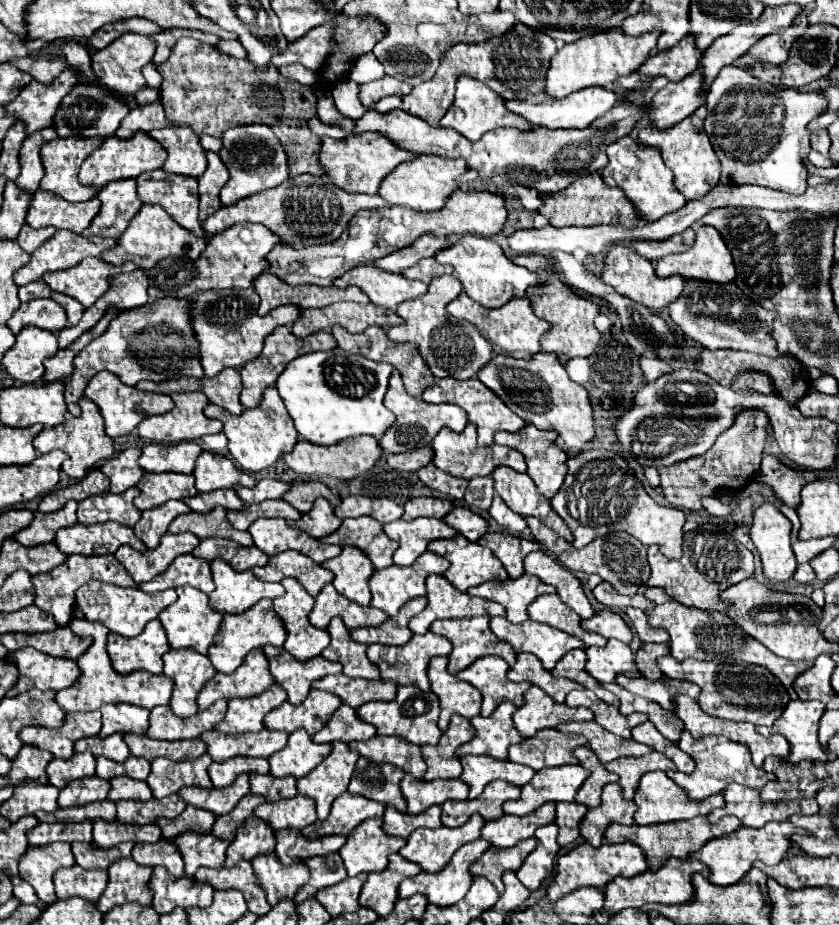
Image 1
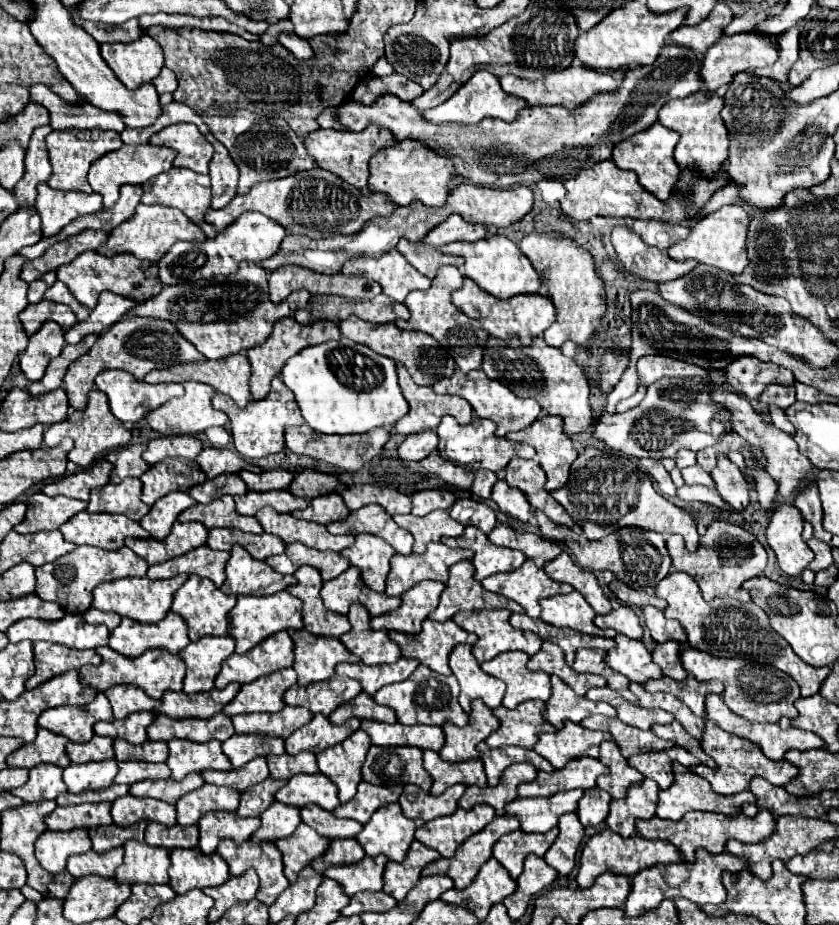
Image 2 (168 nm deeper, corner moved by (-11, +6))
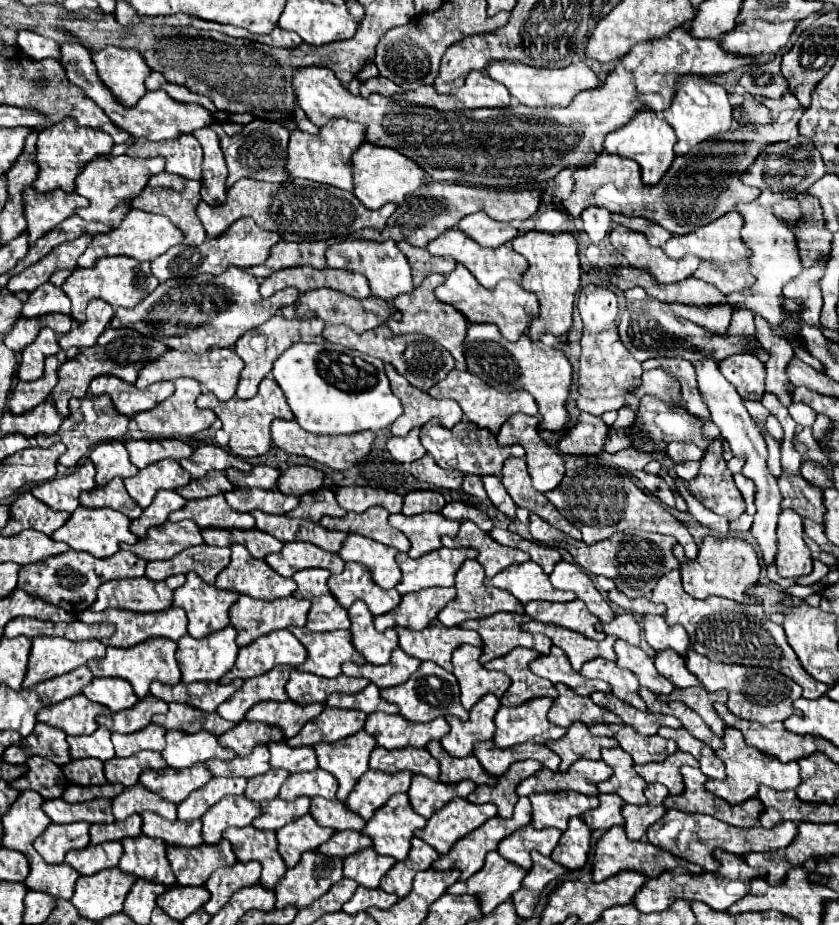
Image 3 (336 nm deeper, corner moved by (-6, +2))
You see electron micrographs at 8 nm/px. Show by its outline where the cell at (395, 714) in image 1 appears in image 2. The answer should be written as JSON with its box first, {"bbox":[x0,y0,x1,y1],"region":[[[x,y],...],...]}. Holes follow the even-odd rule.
{"bbox":[375,666,469,726],"region":[[[419,666],[407,680],[397,684],[387,684],[375,694],[377,704],[391,706],[397,712],[397,720],[401,724],[457,724],[465,726],[469,722],[469,714],[459,706],[459,684],[457,678],[435,674],[435,670],[427,670],[427,666]]]}

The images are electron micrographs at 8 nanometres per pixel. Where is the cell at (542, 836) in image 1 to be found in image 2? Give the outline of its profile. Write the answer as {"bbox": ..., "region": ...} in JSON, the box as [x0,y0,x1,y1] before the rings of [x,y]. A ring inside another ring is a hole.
{"bbox":[543,814,585,876],"region":[[[563,814],[559,818],[559,836],[543,856],[549,866],[553,866],[559,876],[567,876],[575,868],[575,856],[579,852],[581,840],[585,836],[585,828],[579,822],[577,814]]]}

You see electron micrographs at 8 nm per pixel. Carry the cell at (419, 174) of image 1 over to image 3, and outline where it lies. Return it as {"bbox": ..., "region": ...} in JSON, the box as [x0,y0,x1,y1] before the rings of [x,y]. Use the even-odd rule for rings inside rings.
{"bbox":[354,142,424,210],"region":[[[364,142],[354,152],[354,196],[370,210],[378,210],[384,204],[400,206],[408,194],[412,194],[424,184],[424,180],[424,168],[394,148]]]}

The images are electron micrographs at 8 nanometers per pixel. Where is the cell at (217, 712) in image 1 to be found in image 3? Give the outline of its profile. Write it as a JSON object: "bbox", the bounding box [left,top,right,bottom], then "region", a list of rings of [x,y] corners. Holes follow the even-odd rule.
{"bbox":[150,678,242,712],"region":[[[236,678],[234,682],[222,686],[222,684],[214,684],[214,686],[206,686],[202,682],[196,682],[194,686],[166,686],[162,682],[152,682],[150,684],[150,692],[154,698],[170,704],[170,702],[180,702],[180,704],[188,704],[192,708],[198,708],[202,712],[216,712],[216,708],[228,700],[234,692],[238,692],[242,686],[242,680]]]}

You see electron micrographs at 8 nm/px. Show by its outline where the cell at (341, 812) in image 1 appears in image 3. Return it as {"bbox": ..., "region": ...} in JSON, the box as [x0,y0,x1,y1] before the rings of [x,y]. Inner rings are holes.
{"bbox":[346,770,412,820],"region":[[[368,770],[350,792],[346,800],[346,808],[364,820],[370,820],[374,810],[378,810],[390,796],[404,792],[402,782],[408,782],[410,786],[410,778],[412,776],[408,772],[388,776],[382,772]]]}

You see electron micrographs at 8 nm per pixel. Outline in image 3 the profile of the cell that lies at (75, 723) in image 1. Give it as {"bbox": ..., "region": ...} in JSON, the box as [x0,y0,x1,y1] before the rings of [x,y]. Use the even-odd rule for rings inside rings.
{"bbox":[36,694,110,736],"region":[[[80,694],[66,702],[58,702],[54,706],[42,708],[36,720],[50,724],[54,728],[60,728],[68,736],[88,736],[98,728],[96,716],[100,714],[110,716],[110,710],[106,710],[104,706],[98,706],[96,702],[90,702],[84,694]]]}

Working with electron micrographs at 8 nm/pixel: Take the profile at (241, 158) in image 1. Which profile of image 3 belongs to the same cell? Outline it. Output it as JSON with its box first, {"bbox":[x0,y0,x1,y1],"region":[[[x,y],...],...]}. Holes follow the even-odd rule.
{"bbox":[214,112,290,188],"region":[[[216,112],[214,114],[214,124],[222,152],[226,156],[228,164],[228,182],[226,186],[230,188],[234,182],[240,178],[252,178],[252,180],[264,180],[264,182],[286,182],[290,180],[290,174],[286,170],[286,152],[288,152],[288,138],[290,132],[280,124],[280,122],[268,122],[268,120],[252,120],[242,128],[242,132],[228,136],[220,128],[220,122],[228,122],[228,114]]]}

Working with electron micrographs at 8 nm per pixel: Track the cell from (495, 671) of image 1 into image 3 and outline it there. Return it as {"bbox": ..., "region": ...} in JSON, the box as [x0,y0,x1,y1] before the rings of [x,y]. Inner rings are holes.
{"bbox":[500,648,558,706],"region":[[[514,648],[512,652],[508,652],[504,656],[504,664],[506,664],[504,674],[510,676],[512,684],[500,700],[502,706],[520,706],[532,698],[542,698],[542,696],[556,698],[558,696],[558,692],[550,680],[540,678],[530,672],[528,662],[534,660],[536,656],[538,656],[538,652],[530,650],[530,648]]]}

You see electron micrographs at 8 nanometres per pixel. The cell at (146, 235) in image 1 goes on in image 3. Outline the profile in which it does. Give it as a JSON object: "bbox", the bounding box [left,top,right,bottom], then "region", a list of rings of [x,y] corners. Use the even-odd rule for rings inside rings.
{"bbox":[78,208,184,268],"region":[[[132,208],[126,214],[126,220],[122,220],[118,228],[114,228],[108,234],[96,234],[94,236],[92,244],[86,248],[86,252],[78,260],[78,266],[90,268],[90,266],[94,266],[96,258],[102,258],[102,256],[130,256],[138,262],[144,262],[144,260],[152,262],[154,258],[164,254],[170,246],[176,246],[182,242],[184,242],[182,230],[178,230],[178,226],[174,226],[166,216],[158,216],[158,214],[150,214],[150,212]]]}

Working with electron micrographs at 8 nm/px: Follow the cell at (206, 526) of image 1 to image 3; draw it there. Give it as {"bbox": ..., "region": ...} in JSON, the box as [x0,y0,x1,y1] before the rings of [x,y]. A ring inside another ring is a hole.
{"bbox":[168,494,256,530],"region":[[[222,494],[204,500],[190,500],[182,510],[170,514],[168,520],[170,522],[194,520],[200,528],[230,528],[230,530],[232,528],[250,530],[256,524],[250,514],[238,514],[236,510],[230,510]]]}

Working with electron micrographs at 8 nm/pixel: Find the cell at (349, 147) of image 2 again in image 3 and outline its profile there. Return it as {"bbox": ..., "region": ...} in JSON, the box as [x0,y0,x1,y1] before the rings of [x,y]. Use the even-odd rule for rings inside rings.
{"bbox":[288,120,366,192],"region":[[[334,120],[320,128],[318,136],[306,134],[302,130],[294,130],[290,134],[290,146],[288,146],[288,170],[292,178],[308,178],[314,182],[330,184],[342,190],[352,192],[354,180],[352,180],[352,154],[366,142],[366,124],[350,122],[350,120]]]}

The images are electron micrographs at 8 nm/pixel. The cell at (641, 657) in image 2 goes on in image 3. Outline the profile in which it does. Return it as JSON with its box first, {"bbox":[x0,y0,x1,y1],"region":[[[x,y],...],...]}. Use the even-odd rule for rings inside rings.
{"bbox":[614,640,674,694],"region":[[[616,640],[614,650],[618,654],[616,664],[620,668],[626,668],[636,674],[640,686],[652,690],[654,694],[670,694],[674,690],[674,684],[668,682],[664,676],[660,676],[654,668],[652,658],[638,646],[630,646],[624,640]]]}

